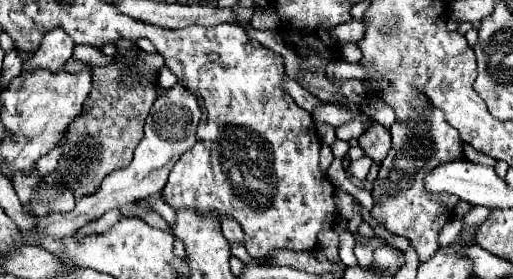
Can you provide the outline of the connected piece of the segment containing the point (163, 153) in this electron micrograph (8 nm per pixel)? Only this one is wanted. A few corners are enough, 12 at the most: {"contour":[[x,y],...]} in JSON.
{"contour":[[183,85],[157,97],[129,167],[75,211],[37,219],[69,237],[109,209],[163,191],[195,145],[199,103]]}

